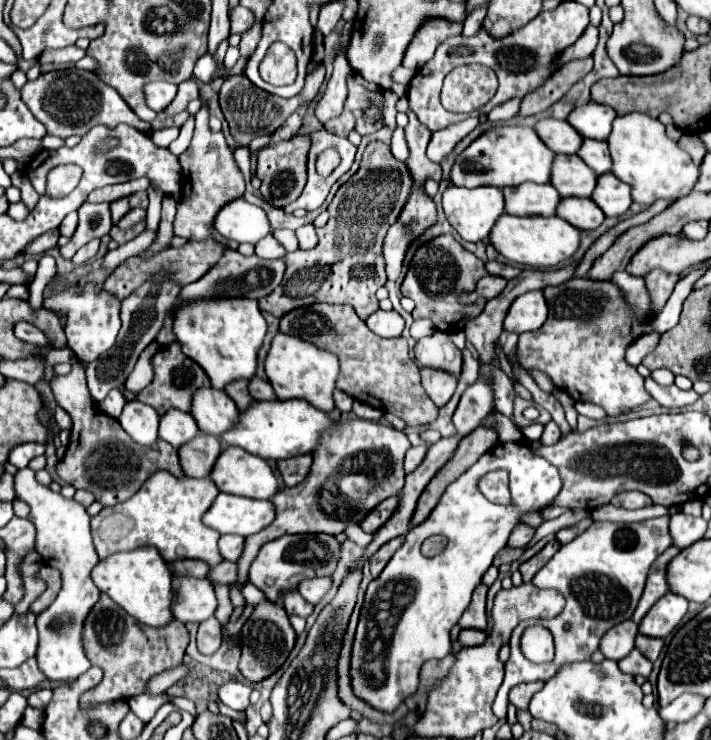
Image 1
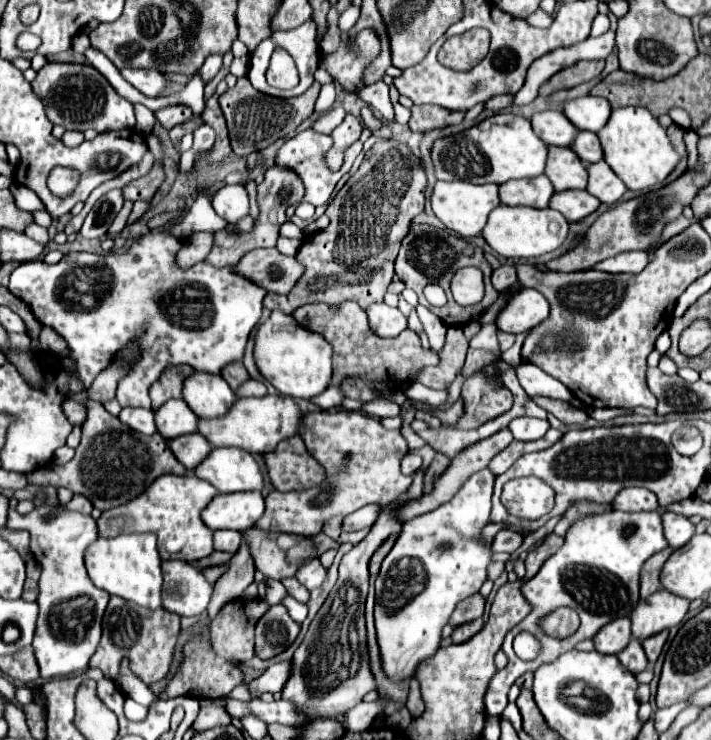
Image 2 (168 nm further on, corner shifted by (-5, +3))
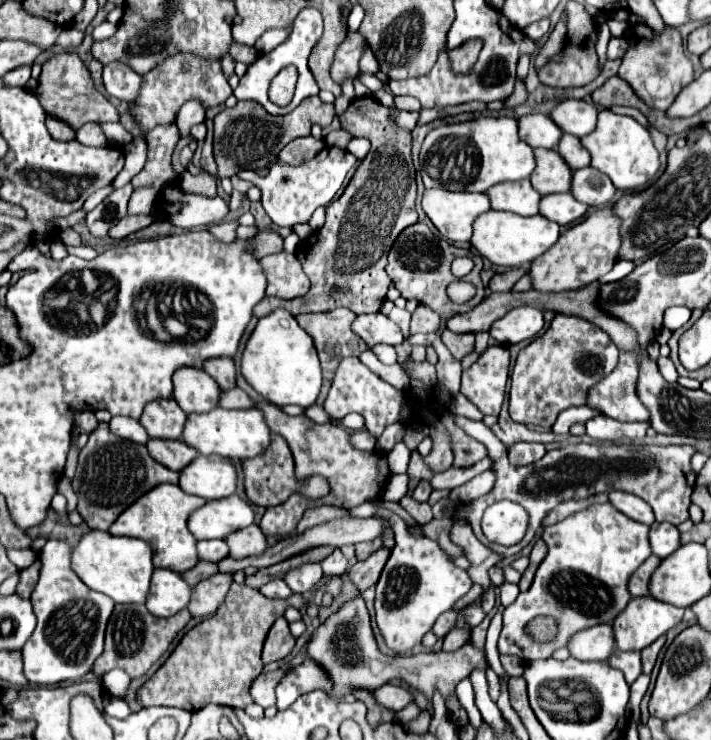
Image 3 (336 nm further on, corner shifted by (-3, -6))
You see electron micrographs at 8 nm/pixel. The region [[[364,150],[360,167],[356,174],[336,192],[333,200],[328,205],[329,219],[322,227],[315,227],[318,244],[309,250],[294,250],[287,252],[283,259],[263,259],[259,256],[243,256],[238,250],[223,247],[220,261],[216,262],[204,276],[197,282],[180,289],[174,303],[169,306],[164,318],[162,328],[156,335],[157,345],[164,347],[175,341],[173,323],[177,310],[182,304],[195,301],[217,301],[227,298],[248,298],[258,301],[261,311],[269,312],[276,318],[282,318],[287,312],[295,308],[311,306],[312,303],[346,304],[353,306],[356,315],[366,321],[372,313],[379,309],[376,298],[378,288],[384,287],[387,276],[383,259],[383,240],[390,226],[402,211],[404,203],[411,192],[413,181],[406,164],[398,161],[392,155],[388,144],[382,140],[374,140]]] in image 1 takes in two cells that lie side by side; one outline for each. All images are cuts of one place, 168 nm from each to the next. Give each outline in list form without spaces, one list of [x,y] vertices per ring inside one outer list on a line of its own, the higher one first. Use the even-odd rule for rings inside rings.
[[[376,139],[365,149],[356,174],[338,188],[336,196],[328,205],[327,224],[315,227],[318,244],[309,250],[298,249],[283,256],[286,265],[283,282],[272,293],[257,300],[261,311],[269,312],[279,319],[295,308],[311,306],[312,303],[346,304],[353,306],[356,315],[366,321],[379,309],[376,292],[378,288],[384,287],[387,281],[382,253],[383,240],[390,226],[400,215],[411,192],[413,181],[406,164],[394,158],[386,142]]]
[[[227,246],[223,247],[223,254],[220,261],[216,262],[204,276],[199,278],[197,282],[184,286],[180,289],[174,303],[169,306],[164,318],[162,328],[156,335],[155,341],[157,345],[164,347],[175,341],[173,323],[177,310],[182,304],[195,301],[217,301],[227,298],[248,298],[258,300],[272,293],[275,288],[283,282],[283,276],[286,265],[283,259],[263,259],[259,256],[243,256],[238,250],[231,250]]]

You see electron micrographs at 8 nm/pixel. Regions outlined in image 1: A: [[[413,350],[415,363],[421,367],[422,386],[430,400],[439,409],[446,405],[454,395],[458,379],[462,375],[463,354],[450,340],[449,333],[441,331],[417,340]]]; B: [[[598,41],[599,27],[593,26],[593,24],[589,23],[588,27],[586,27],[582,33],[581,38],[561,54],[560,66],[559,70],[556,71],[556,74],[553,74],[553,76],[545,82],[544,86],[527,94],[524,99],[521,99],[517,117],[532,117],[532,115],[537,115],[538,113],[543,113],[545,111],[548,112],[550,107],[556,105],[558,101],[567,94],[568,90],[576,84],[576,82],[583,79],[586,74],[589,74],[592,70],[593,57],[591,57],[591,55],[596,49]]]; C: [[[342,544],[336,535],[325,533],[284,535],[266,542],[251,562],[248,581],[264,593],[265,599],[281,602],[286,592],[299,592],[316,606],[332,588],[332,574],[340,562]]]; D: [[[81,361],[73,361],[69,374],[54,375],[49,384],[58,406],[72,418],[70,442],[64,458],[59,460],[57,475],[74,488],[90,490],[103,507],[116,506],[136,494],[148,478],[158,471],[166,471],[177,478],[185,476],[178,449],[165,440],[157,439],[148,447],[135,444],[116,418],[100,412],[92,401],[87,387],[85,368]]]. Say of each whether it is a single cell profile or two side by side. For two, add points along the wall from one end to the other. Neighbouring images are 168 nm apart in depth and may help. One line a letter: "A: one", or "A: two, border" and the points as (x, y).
A: two, border (421, 368), (441, 369), (444, 372), (451, 373), (457, 379)
B: two, border (590, 55), (577, 57), (560, 64)
C: two, border (329, 577), (305, 578), (296, 587), (297, 590)
D: one

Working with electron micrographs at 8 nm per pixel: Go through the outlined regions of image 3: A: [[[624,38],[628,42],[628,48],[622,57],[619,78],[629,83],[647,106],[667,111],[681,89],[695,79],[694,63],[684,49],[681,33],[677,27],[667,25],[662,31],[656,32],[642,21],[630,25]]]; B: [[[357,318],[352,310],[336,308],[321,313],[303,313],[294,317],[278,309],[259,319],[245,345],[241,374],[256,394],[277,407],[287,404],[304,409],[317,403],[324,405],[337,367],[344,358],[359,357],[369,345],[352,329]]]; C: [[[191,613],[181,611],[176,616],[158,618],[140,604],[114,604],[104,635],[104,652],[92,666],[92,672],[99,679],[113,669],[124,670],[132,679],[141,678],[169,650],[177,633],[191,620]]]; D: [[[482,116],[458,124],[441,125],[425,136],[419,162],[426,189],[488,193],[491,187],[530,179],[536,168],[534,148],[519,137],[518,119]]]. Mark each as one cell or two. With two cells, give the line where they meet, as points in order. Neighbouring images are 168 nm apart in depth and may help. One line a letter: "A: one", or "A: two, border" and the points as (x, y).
A: one
B: two, border (296, 317), (296, 321), (313, 340), (321, 368), (321, 386), (316, 402)
C: one
D: one

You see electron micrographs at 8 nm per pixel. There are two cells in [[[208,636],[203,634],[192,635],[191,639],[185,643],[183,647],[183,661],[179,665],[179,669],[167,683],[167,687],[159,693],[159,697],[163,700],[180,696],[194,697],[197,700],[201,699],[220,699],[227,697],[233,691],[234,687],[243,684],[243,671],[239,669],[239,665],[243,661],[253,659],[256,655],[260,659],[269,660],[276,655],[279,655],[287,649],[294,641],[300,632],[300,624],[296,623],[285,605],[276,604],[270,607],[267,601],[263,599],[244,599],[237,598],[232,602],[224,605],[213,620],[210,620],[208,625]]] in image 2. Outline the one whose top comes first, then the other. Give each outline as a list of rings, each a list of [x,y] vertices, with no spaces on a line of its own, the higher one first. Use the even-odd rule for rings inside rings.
[[[237,598],[224,605],[208,625],[208,636],[192,635],[183,647],[183,661],[179,669],[159,693],[163,700],[180,696],[201,699],[227,697],[234,687],[243,684],[243,671],[239,665],[256,656],[256,625],[270,605],[263,599]]]
[[[272,605],[256,625],[256,655],[263,660],[272,659],[285,651],[299,632],[300,624],[289,616],[285,605]]]

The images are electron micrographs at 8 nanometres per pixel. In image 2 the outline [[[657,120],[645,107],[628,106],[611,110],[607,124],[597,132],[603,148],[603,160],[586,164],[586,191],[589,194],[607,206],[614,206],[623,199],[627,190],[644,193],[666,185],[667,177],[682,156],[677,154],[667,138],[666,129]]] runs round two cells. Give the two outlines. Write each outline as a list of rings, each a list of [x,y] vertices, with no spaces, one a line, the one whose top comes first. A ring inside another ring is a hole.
[[[620,107],[611,110],[607,124],[597,132],[603,148],[603,160],[625,183],[627,190],[644,193],[662,188],[682,159],[667,138],[666,129],[657,120],[645,107]]]
[[[604,160],[586,166],[588,174],[586,191],[589,194],[594,195],[607,206],[614,206],[623,199],[627,186]]]

